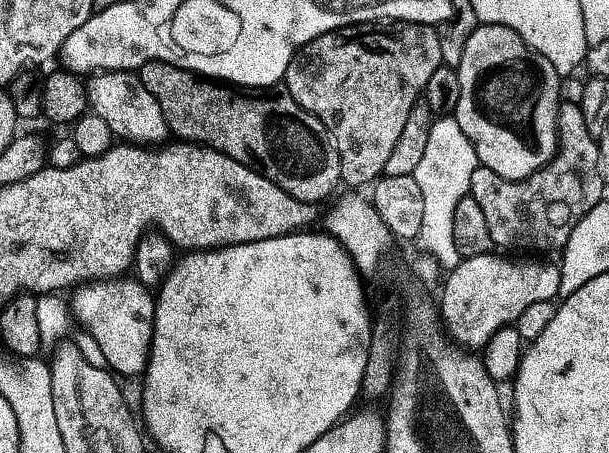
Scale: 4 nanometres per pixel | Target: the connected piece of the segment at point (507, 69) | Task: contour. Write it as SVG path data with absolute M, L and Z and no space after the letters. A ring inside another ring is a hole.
M481 24L471 34L463 62L456 71L462 97L455 115L467 138L477 147L478 161L484 167L495 170L495 174L505 180L524 182L556 157L559 151L559 80L552 68L542 67L519 34ZM536 136L537 144L529 144Z

